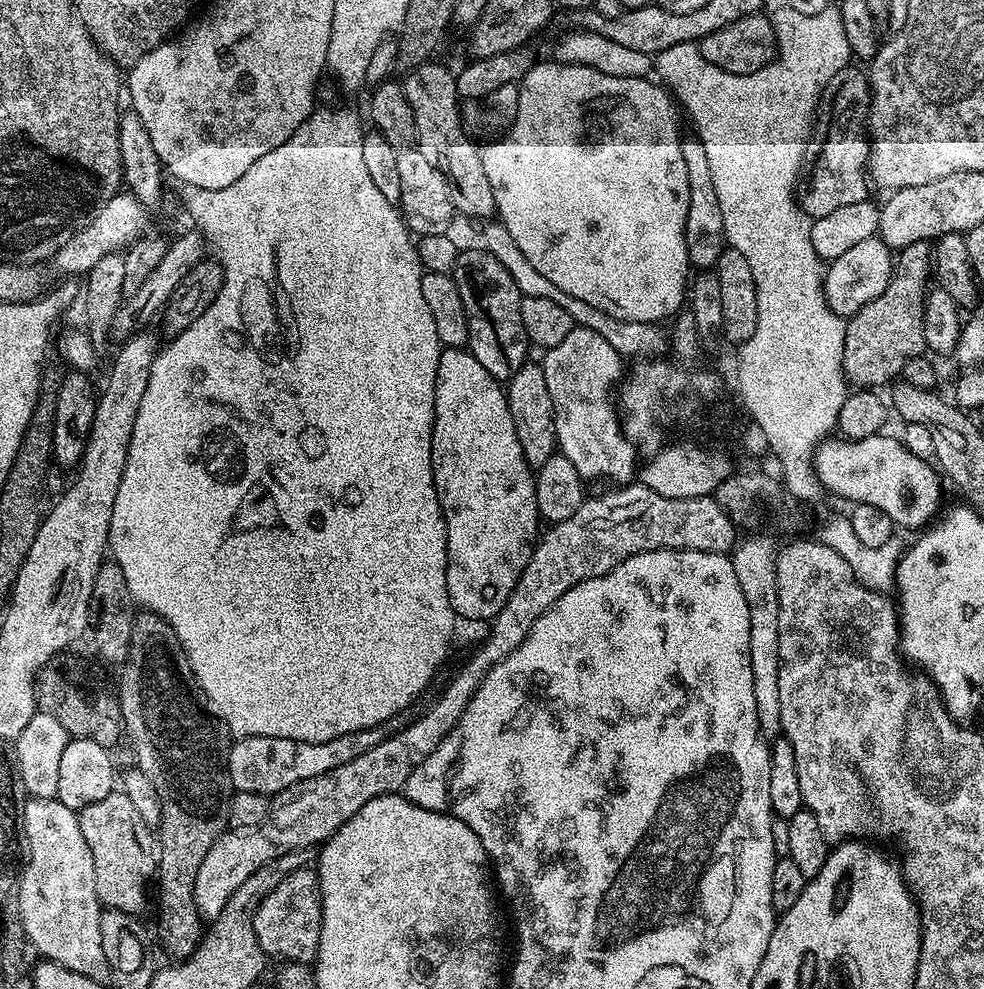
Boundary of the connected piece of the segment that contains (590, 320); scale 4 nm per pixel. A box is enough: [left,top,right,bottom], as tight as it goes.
[483,222,666,358]

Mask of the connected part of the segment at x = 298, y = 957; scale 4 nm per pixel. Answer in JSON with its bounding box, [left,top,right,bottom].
[254,867,322,965]

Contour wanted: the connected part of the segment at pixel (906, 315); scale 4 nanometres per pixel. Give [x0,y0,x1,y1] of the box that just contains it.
[842,240,932,390]

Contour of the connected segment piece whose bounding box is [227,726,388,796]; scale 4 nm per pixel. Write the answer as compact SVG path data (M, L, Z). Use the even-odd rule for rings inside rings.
M385 727L367 728L354 734L339 735L324 743L298 742L288 738L269 736L245 736L235 739L230 745L227 772L232 787L237 792L262 793L273 796L299 781L318 777L338 766L346 765L351 759L372 749L388 735Z

